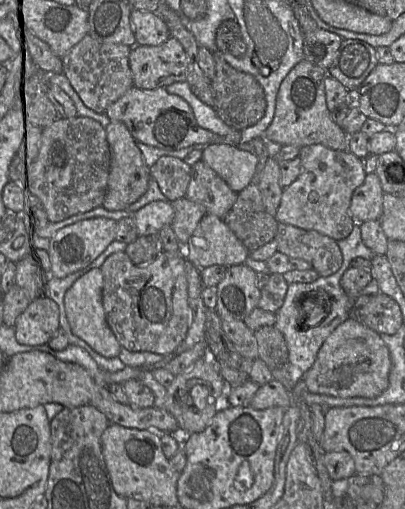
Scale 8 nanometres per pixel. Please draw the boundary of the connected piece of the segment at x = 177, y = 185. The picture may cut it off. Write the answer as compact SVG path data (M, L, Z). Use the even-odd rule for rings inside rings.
M162 156L151 167L150 175L170 202L186 196L191 180L191 166L184 160Z

